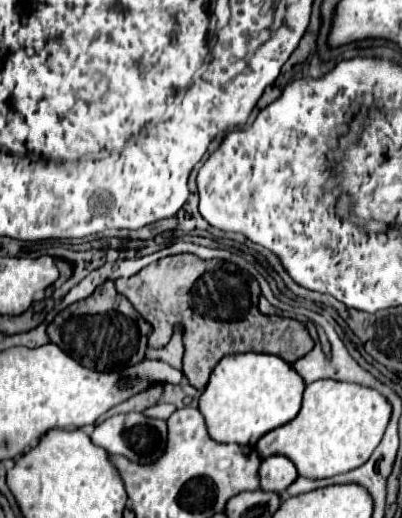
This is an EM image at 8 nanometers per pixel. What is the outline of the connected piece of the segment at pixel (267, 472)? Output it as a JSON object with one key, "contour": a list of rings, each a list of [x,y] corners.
{"contour":[[[269,456],[263,460],[263,468],[259,468],[261,488],[263,490],[275,490],[277,494],[285,494],[287,486],[295,482],[297,468],[291,460],[285,456]]]}

